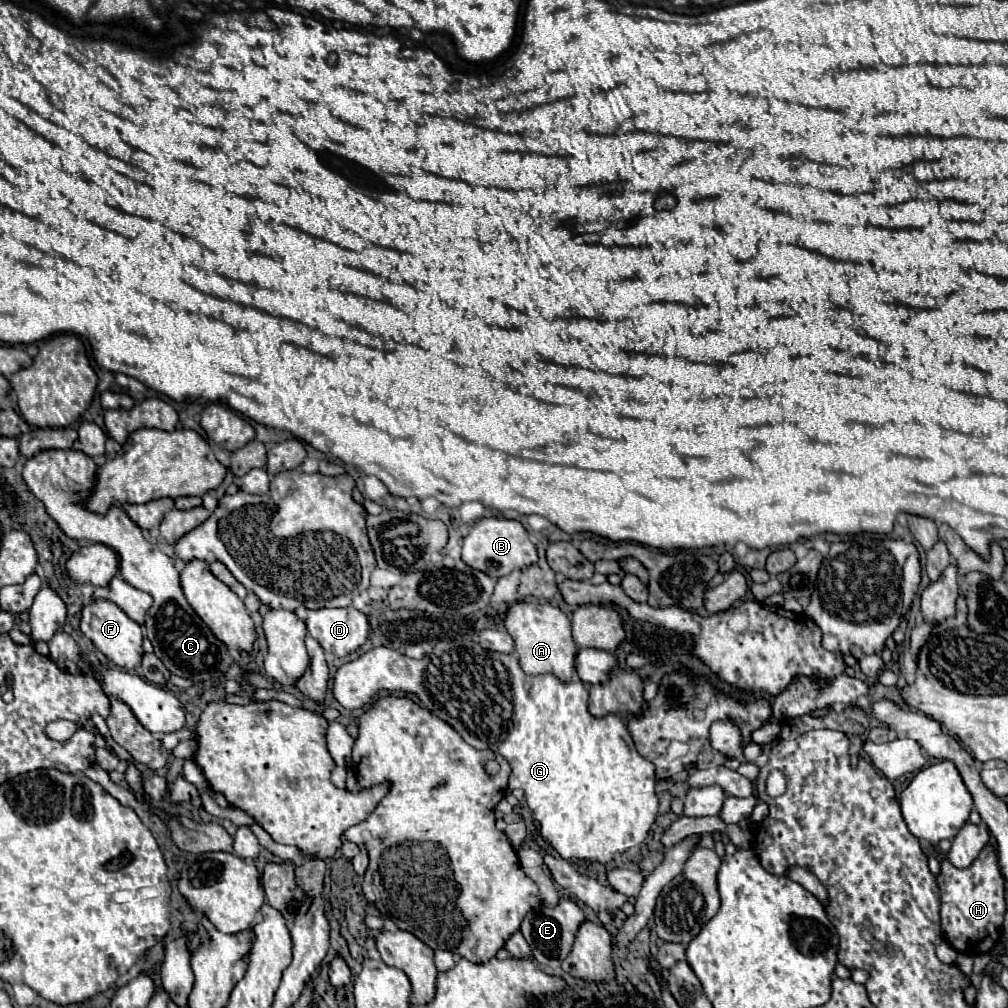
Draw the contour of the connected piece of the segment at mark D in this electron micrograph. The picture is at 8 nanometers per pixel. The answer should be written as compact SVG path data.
M353 606L309 610L309 634L335 656L349 656L363 646L369 636L367 616Z

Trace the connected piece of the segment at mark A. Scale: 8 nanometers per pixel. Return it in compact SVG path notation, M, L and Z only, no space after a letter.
M517 602L507 612L505 628L515 640L515 652L525 674L555 674L561 682L569 682L573 678L579 648L571 636L571 622L559 608L551 604Z

